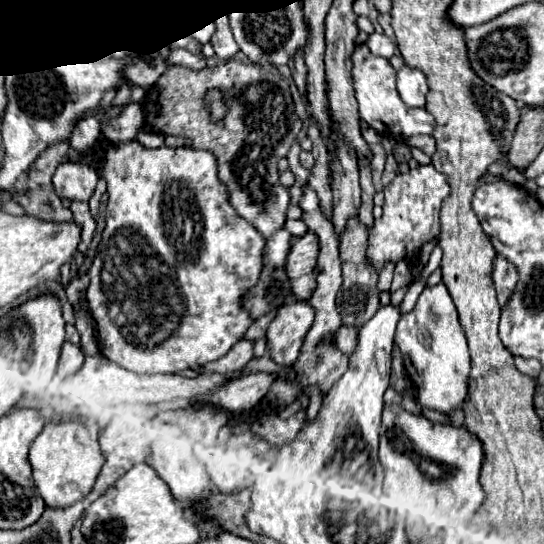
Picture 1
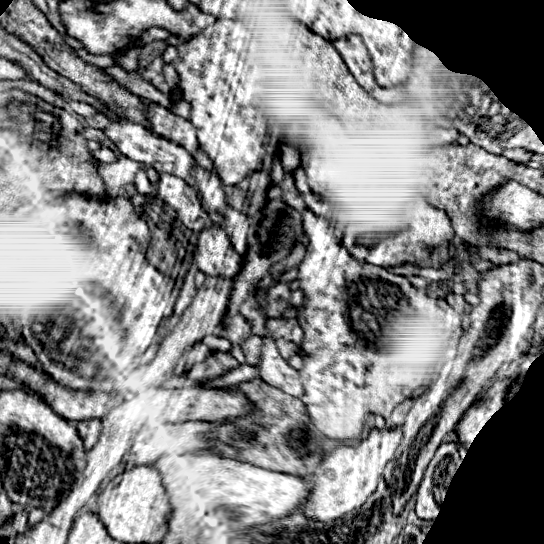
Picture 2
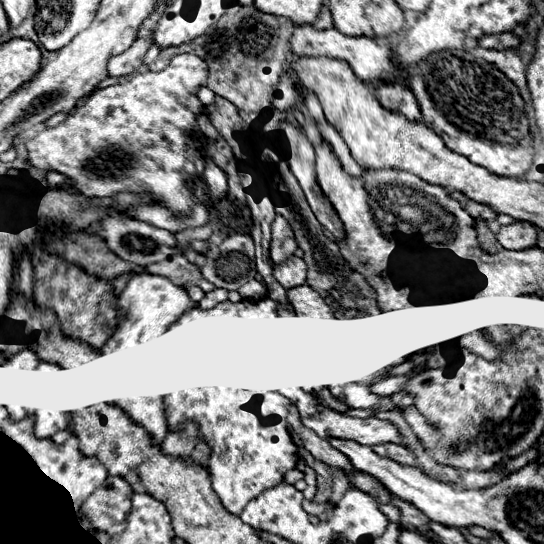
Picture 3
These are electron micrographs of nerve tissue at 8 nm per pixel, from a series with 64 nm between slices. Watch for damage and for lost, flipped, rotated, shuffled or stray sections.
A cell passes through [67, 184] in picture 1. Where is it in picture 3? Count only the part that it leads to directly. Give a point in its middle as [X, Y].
[518, 234]

